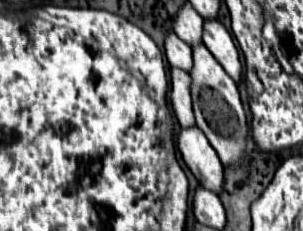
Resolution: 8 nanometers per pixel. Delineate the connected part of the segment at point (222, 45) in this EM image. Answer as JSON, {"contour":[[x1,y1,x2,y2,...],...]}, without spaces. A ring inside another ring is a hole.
{"contour":[[204,19,204,31,202,41,208,47,208,51,220,61,224,71,234,77,234,81,240,81,242,77,242,65,238,57,238,49,232,41,232,35,218,19]]}

